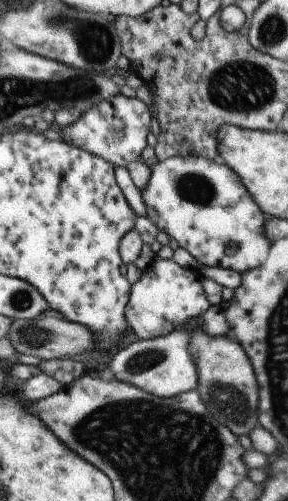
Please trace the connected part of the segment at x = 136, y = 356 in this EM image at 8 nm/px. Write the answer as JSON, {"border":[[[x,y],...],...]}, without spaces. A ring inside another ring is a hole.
{"border":[[[178,328],[161,337],[132,342],[121,347],[113,356],[105,360],[104,366],[110,369],[120,382],[138,386],[156,396],[178,396],[182,392],[196,391],[198,386],[198,368],[194,358],[190,358],[190,340],[192,328]]]}

